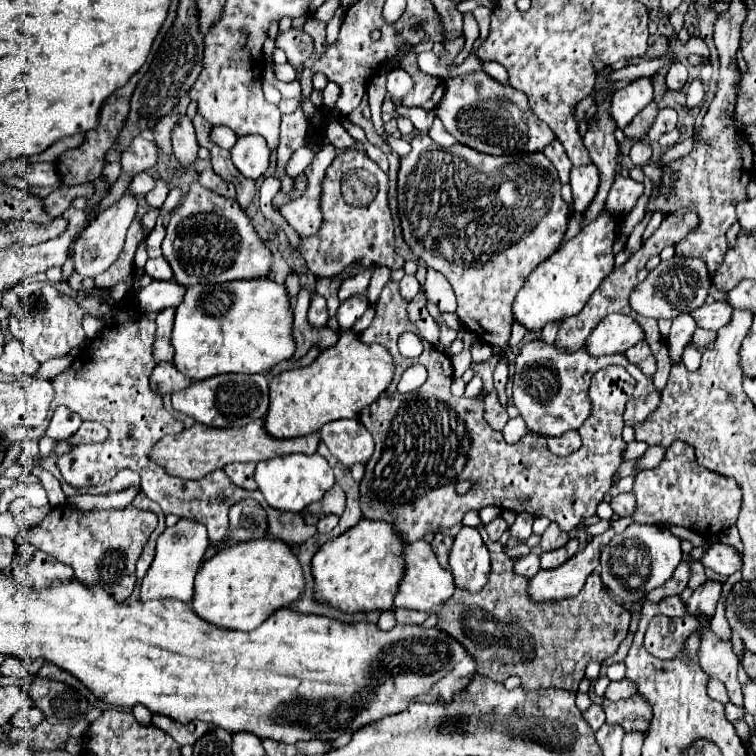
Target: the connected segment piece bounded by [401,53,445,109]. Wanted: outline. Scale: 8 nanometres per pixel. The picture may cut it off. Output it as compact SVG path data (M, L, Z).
M415 53L407 55L407 57L403 59L401 67L407 69L407 73L411 73L413 79L415 79L415 91L413 91L413 95L407 95L407 99L403 99L401 103L407 105L407 107L435 109L437 103L439 103L441 97L443 97L443 91L445 91L443 79L423 73L423 71L417 67L417 55L415 55Z

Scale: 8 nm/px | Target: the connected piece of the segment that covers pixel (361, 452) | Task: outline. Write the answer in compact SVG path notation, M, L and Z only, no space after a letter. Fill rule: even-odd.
M339 419L321 427L321 439L329 451L345 465L353 467L357 463L365 465L373 451L375 443L371 433L357 419Z

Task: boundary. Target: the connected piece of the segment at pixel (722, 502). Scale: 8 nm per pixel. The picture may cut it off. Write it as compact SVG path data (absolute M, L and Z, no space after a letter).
M673 441L663 461L655 469L641 471L635 477L633 493L637 499L637 509L633 516L621 517L614 522L610 519L600 520L596 524L588 525L588 535L594 537L609 529L622 533L635 519L639 523L673 523L679 527L687 527L701 537L709 537L733 527L737 523L741 505L741 489L735 479L717 475L701 467L695 459L695 449L691 449L685 441Z

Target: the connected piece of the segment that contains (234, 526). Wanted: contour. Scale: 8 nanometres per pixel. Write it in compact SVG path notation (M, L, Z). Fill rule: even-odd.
M239 501L235 507L231 507L231 525L227 531L227 539L219 545L211 545L205 553L205 559L211 559L215 553L233 547L243 541L263 539L267 535L267 515L261 507L253 509L253 501Z

